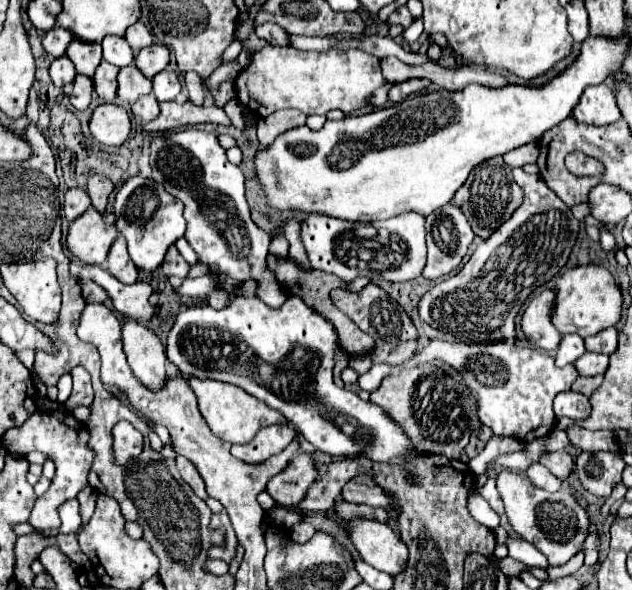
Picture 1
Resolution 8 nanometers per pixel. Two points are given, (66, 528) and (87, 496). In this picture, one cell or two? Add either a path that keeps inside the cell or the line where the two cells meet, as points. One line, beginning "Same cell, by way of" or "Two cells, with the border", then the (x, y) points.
Two cells, with the border (77, 498), (77, 500), (79, 500), (80, 502), (80, 514), (83, 520), (80, 530)

